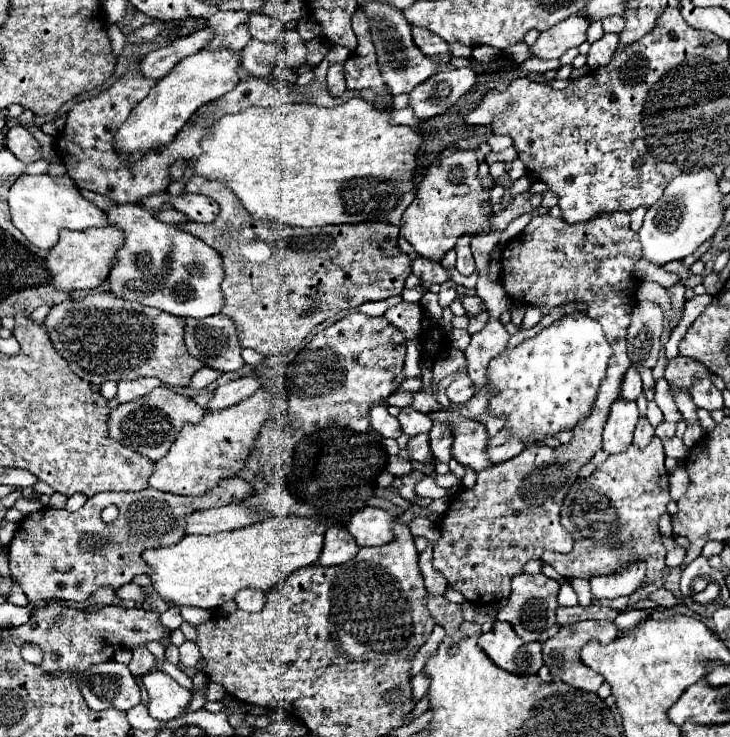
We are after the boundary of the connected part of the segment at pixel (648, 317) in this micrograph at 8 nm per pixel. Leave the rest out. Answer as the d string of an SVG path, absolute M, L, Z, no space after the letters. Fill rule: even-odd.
M637 301L627 329L629 359L643 367L653 367L659 357L659 337L663 331L663 309L653 301Z

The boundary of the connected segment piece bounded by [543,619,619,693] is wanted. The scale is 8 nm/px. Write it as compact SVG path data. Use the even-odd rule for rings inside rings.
M577 621L577 623L569 623L569 625L561 625L557 635L547 639L543 643L543 663L549 667L551 675L561 679L563 683L575 687L575 689L583 689L583 691L597 691L599 685L603 683L603 677L591 669L587 669L581 661L579 661L579 649L587 643L587 641L599 641L599 643L609 643L617 637L617 629L615 623L611 621Z

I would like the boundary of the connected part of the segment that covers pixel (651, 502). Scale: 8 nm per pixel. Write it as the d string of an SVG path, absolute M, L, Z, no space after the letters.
M653 437L647 447L631 443L625 453L611 455L601 463L593 475L575 481L567 491L561 507L561 525L573 535L575 545L571 553L545 553L543 563L551 565L561 577L591 579L595 575L609 575L633 561L647 563L647 579L653 581L665 571L665 547L657 521L671 501L665 471L665 453L659 437Z

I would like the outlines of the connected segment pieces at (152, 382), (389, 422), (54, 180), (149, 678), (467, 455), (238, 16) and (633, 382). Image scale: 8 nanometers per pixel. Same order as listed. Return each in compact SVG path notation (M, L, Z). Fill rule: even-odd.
M141 377L141 379L133 379L133 381L119 381L117 401L119 403L127 403L127 401L133 401L133 399L139 399L139 397L151 393L159 385L163 385L163 383L159 379L155 379L155 377Z
M375 405L369 415L371 415L371 427L379 435L391 437L391 439L397 439L401 435L401 425L399 425L397 417L391 417L387 413L387 407L385 405Z
M21 175L9 189L9 211L13 225L39 249L51 249L59 239L59 229L85 231L91 227L107 227L105 213L91 201L83 199L71 177Z
M163 671L143 675L141 683L149 695L149 715L159 721L175 719L179 713L185 711L193 697L189 689L181 687L171 675Z
M431 411L427 413L433 423L449 425L453 433L451 453L453 459L461 465L471 465L475 471L491 467L485 447L487 447L487 431L483 423L463 417L459 411Z
M219 11L207 19L207 27L211 29L213 37L205 45L205 49L227 49L227 51L241 51L247 41L251 39L247 31L247 17L245 11Z
M631 365L623 377L623 383L621 383L621 393L619 397L625 399L625 401L635 401L639 395L643 393L643 383L641 383L641 377L637 373L637 369Z

